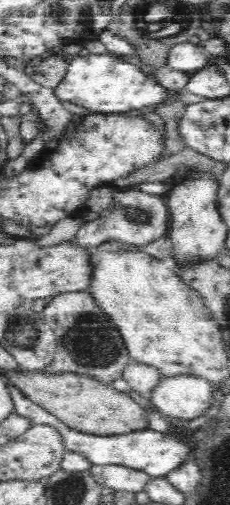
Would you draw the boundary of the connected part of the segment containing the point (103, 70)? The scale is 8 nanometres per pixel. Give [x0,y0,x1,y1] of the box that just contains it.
[52,53,174,113]

